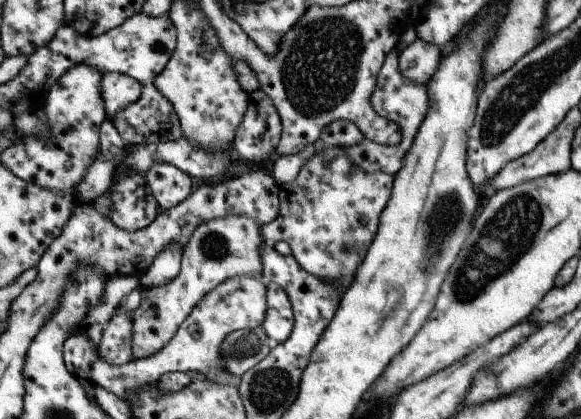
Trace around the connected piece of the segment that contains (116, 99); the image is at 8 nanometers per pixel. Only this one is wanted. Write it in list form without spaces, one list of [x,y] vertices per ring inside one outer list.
[[[105,72],[101,75],[99,84],[101,100],[105,110],[105,119],[113,121],[115,112],[133,104],[141,94],[141,84],[127,74]]]

